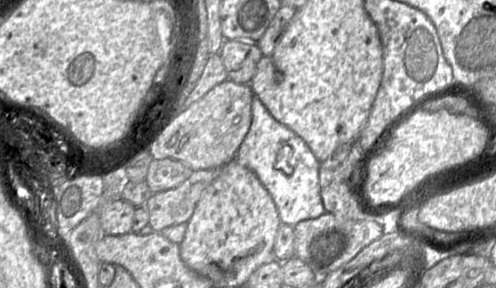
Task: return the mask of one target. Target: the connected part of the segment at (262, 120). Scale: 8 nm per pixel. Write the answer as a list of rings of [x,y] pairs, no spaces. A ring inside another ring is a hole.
[[[256,96],[252,100],[250,129],[241,143],[235,160],[253,171],[271,195],[277,208],[281,224],[296,226],[307,219],[315,219],[326,210],[321,198],[319,183],[320,162],[306,142],[287,126],[278,122]],[[289,146],[291,155],[284,169],[277,167],[282,147]]]

